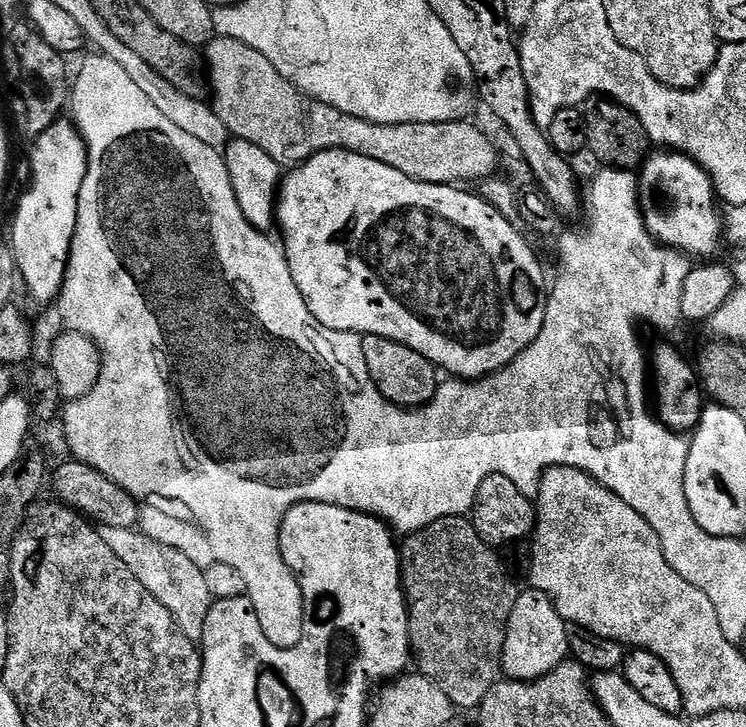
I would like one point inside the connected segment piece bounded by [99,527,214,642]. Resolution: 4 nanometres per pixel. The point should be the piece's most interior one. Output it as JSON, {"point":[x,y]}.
{"point":[168,573]}

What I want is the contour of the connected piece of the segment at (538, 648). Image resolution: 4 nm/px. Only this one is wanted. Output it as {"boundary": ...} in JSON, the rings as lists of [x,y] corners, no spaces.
{"boundary":[[[535,590],[521,591],[514,602],[514,610],[510,610],[510,622],[506,630],[506,642],[502,657],[502,672],[509,680],[537,680],[554,670],[569,655],[569,625],[554,610],[554,602],[546,594]]]}

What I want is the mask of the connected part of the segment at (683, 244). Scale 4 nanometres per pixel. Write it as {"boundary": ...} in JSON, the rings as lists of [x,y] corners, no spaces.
{"boundary":[[[656,150],[644,161],[638,172],[640,209],[649,234],[667,248],[679,249],[689,257],[712,258],[722,241],[722,212],[716,209],[718,197],[710,178],[688,156],[671,150]]]}

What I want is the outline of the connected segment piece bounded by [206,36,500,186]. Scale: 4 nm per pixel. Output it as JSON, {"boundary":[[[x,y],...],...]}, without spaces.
{"boundary":[[[217,36],[206,45],[206,75],[210,85],[210,103],[226,125],[229,137],[237,140],[254,142],[254,146],[262,146],[274,162],[291,170],[297,164],[304,164],[314,154],[341,148],[354,154],[362,154],[362,158],[374,158],[378,162],[386,162],[386,166],[394,166],[394,170],[402,170],[406,178],[414,178],[427,184],[467,185],[467,180],[483,182],[490,176],[497,175],[500,164],[500,152],[492,145],[492,140],[480,128],[468,124],[464,120],[416,120],[412,124],[379,124],[366,118],[354,118],[354,114],[342,114],[334,106],[326,106],[326,102],[318,102],[313,96],[307,96],[295,88],[288,79],[279,72],[258,50],[246,46],[246,42],[238,42],[234,38]]]}

